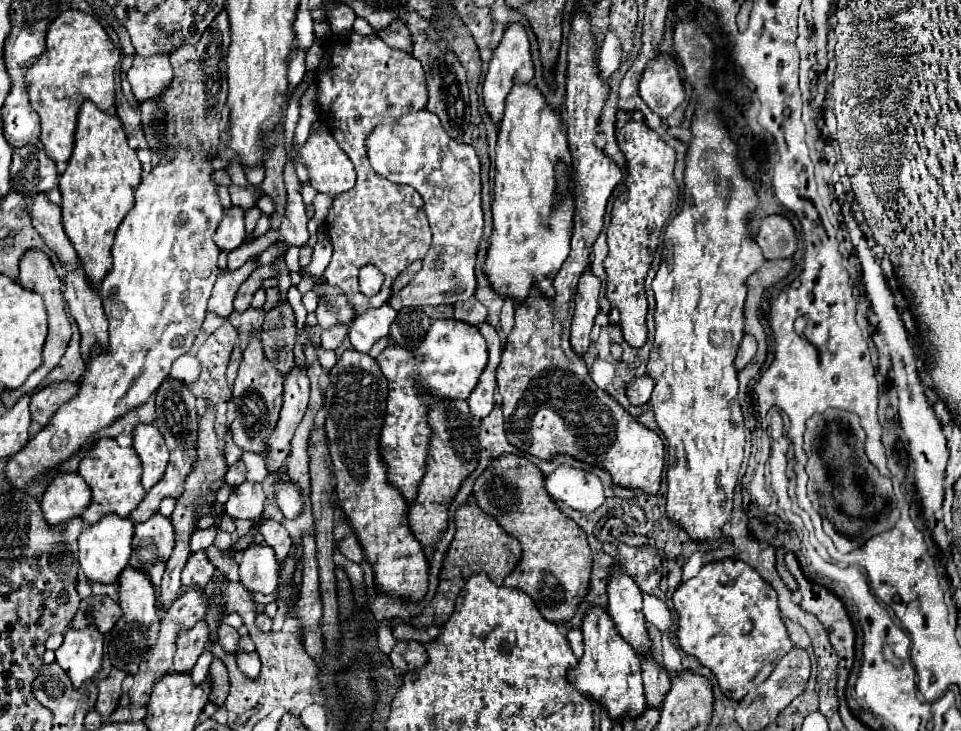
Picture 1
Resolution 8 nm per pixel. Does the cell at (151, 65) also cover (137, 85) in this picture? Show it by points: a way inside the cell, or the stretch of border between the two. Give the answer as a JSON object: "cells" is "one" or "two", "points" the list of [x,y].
{"cells":"one","points":[[145,74]]}

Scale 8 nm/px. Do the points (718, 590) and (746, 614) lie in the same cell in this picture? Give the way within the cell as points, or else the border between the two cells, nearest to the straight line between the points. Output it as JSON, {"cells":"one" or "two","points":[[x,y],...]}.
{"cells":"one","points":[[735,598],[742,614]]}

